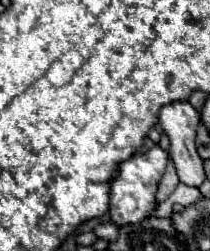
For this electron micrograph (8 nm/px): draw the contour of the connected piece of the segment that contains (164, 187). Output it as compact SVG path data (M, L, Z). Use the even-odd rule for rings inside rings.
M169 161L169 163L167 163L167 169L165 169L165 175L163 175L161 183L159 183L157 201L159 201L159 203L161 203L161 201L165 201L165 199L175 191L175 187L177 187L177 185L179 185L179 183L177 183L175 167L173 167L173 161Z

